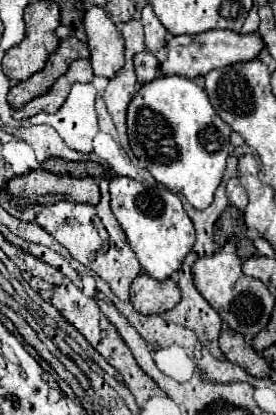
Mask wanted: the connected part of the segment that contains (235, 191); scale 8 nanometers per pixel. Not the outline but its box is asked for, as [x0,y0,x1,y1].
[227,177,249,211]

